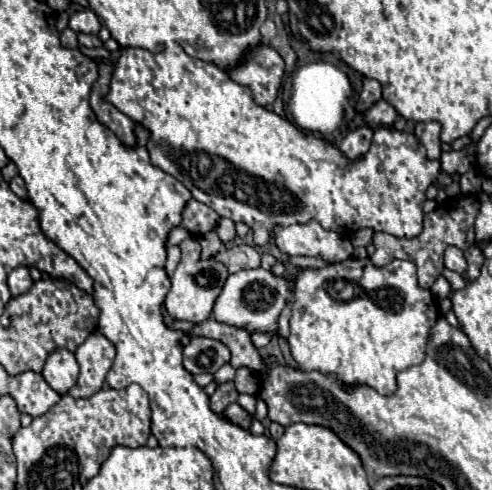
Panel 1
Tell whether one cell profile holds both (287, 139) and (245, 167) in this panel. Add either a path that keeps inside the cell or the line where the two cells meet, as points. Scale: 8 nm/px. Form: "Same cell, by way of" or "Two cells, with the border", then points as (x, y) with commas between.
Same cell, by way of (267, 159)

